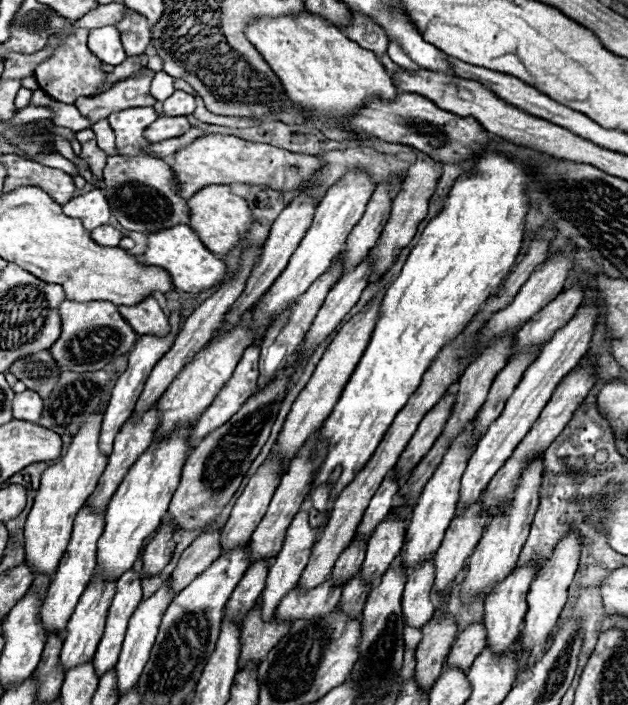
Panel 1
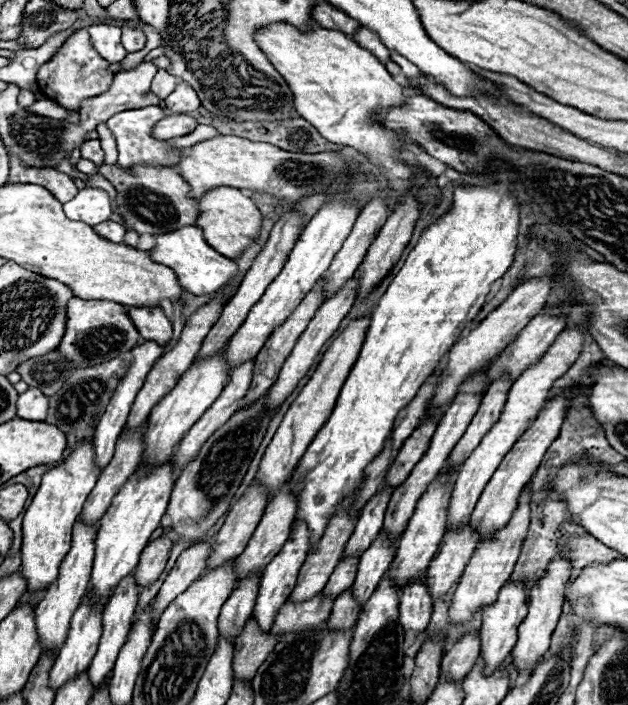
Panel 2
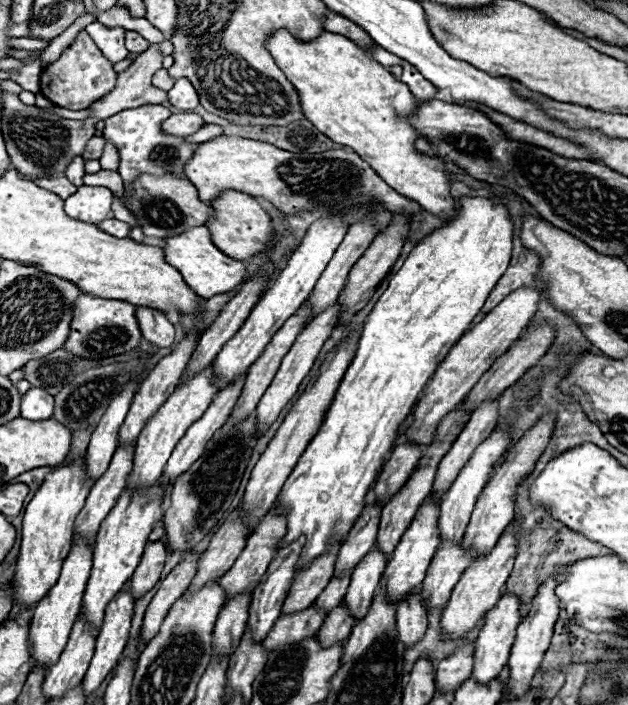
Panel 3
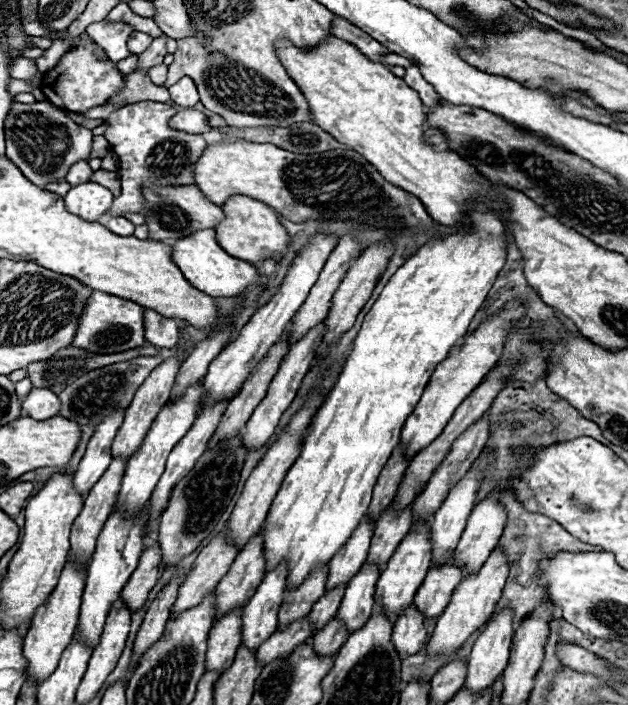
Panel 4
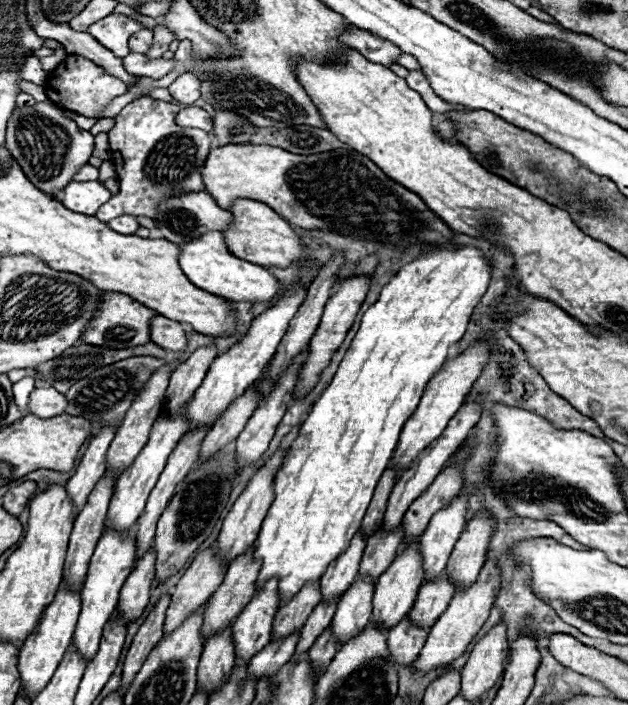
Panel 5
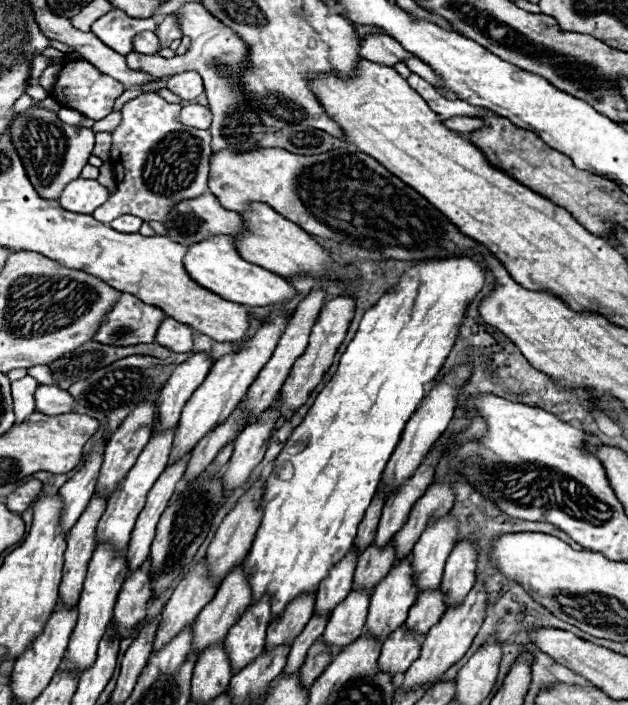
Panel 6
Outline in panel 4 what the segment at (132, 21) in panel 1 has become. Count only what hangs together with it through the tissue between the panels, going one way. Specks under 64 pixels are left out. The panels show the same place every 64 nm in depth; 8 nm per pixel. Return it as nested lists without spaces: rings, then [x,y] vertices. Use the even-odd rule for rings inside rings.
[[[132,32],[130,38],[128,38],[128,50],[132,54],[140,54],[140,52],[144,52],[150,46],[150,42],[152,42],[150,36],[146,36],[142,32]]]

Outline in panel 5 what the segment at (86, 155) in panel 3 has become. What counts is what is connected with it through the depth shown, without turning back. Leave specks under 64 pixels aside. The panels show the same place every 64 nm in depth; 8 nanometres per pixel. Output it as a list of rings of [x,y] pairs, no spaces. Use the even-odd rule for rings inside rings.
[[[102,132],[102,134],[96,136],[96,144],[94,144],[94,154],[92,156],[98,156],[102,160],[110,158],[110,148],[108,148],[108,136],[106,136],[106,132]]]

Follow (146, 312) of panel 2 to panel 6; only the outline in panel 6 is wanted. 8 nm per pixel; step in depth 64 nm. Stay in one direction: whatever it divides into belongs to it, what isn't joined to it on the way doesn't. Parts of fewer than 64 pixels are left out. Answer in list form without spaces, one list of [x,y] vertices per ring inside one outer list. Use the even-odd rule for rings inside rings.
[[[164,318],[156,330],[156,340],[160,346],[166,346],[172,352],[190,352],[192,350],[192,330],[186,324],[178,324],[172,318]]]

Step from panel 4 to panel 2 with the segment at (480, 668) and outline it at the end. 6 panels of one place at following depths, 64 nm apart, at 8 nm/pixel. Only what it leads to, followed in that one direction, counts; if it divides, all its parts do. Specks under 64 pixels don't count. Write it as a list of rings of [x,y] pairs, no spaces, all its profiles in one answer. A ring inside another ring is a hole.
[[[508,580],[500,588],[496,602],[482,608],[484,622],[482,622],[482,628],[480,628],[480,640],[482,640],[480,656],[486,660],[486,674],[490,674],[500,664],[504,664],[504,660],[508,658],[512,648],[516,646],[518,626],[526,618],[526,612],[528,612],[528,606],[526,606],[526,586],[520,580]]]

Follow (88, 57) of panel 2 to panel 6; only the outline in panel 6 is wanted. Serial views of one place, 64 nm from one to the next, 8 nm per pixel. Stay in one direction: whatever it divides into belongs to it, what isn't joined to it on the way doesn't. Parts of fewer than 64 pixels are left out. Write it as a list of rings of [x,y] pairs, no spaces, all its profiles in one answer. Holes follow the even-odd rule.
[[[70,60],[58,72],[58,78],[56,78],[54,88],[50,90],[50,96],[56,102],[60,102],[64,108],[78,110],[82,116],[92,118],[92,120],[102,120],[104,116],[108,116],[112,112],[112,104],[122,92],[124,92],[124,86],[118,80],[102,74],[90,62],[86,62],[86,60]]]

